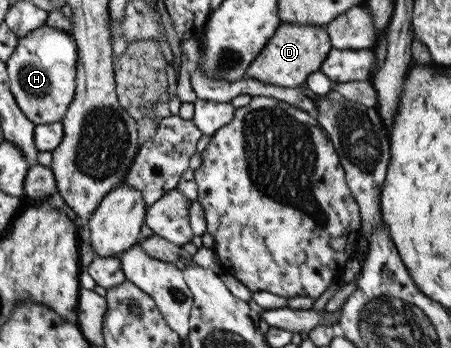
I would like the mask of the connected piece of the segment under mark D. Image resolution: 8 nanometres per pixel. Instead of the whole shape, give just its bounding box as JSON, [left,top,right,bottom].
[247,23,331,88]

